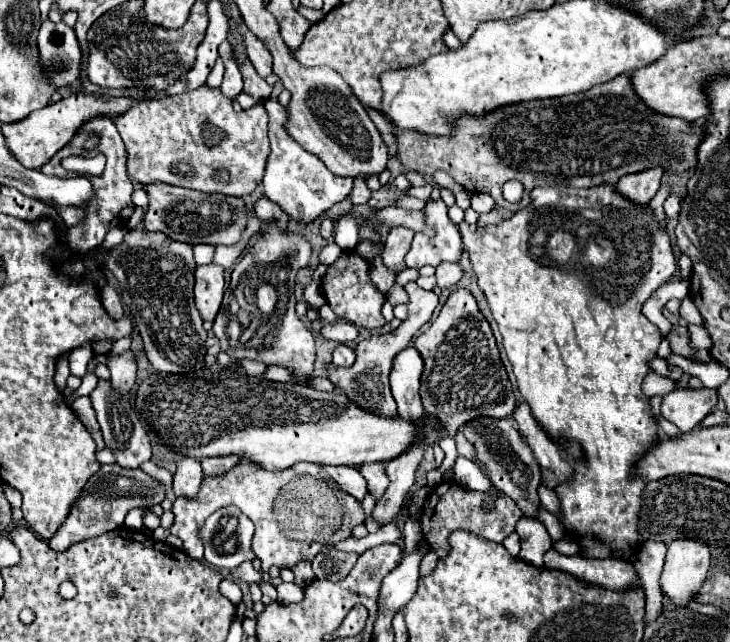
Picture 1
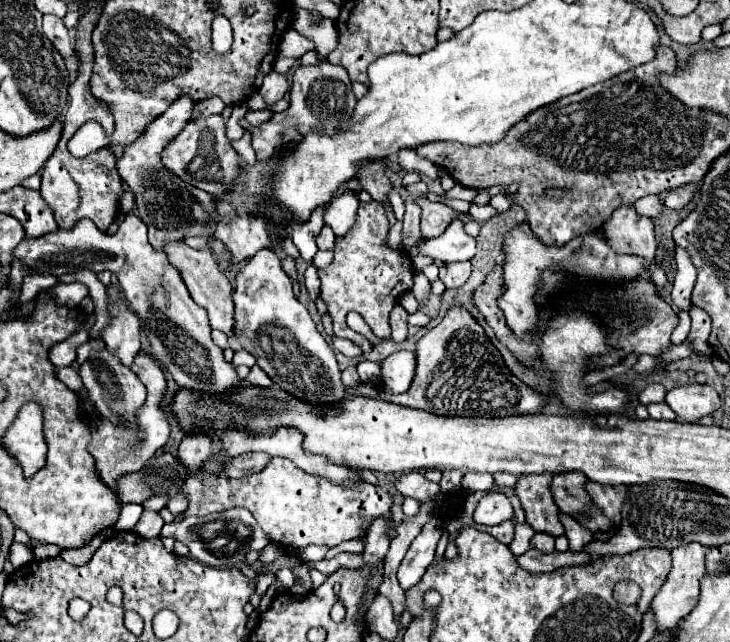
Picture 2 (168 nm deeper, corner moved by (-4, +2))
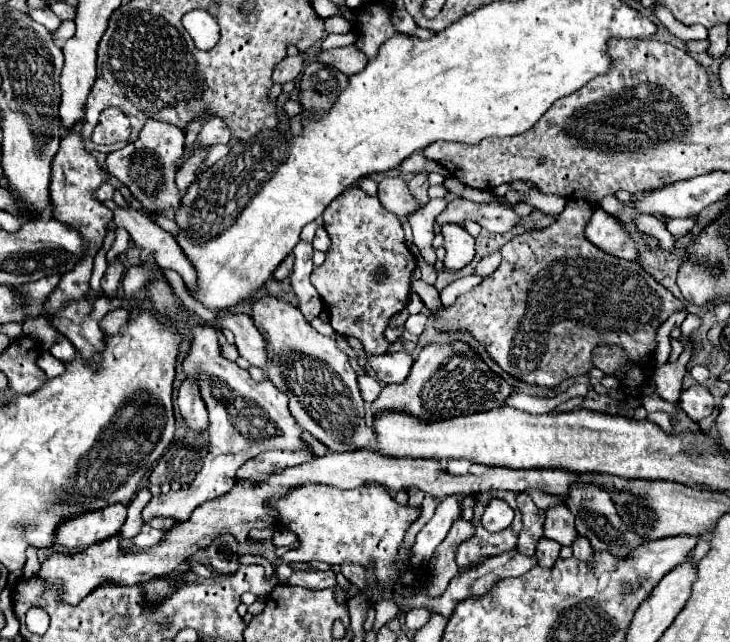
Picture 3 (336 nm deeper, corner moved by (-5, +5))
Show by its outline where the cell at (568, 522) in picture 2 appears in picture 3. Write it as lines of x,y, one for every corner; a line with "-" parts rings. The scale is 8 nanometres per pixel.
579,536
577,540
575,540
575,544
573,544
573,556
577,558
577,560
583,560
583,562
589,562
591,560
591,556
593,556
595,552
593,552
593,548
591,548
591,544
583,538
583,536

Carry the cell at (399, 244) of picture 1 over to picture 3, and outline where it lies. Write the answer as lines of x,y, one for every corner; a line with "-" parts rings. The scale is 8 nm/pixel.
421,170
421,172
417,172
415,176
413,176
413,180
409,182
409,190
415,194
415,198
421,202
421,204
427,204
427,200
429,200
429,196
427,196
427,188
429,188
429,184
427,184
427,170

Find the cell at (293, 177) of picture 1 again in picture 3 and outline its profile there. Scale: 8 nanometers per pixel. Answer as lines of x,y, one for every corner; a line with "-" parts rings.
299,242
293,250
295,254
295,264
289,276
291,282
291,292
297,296
297,308
303,312
303,316
311,322
315,316
319,316
325,310
325,304
321,296
317,294
315,286
309,282
311,270
313,270
313,246
307,242

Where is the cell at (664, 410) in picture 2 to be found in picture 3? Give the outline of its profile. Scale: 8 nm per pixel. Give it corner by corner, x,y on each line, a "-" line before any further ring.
651,412
651,414
647,414
647,420
657,424
659,428
663,428
665,432
671,430
671,422
669,422
669,416
665,412

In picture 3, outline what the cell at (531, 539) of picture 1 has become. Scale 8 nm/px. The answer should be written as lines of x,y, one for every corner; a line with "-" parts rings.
541,538
539,544
537,544
537,562
541,568
551,568
557,560
559,560
559,550
561,550
561,544
555,542
555,540
549,540
549,538

